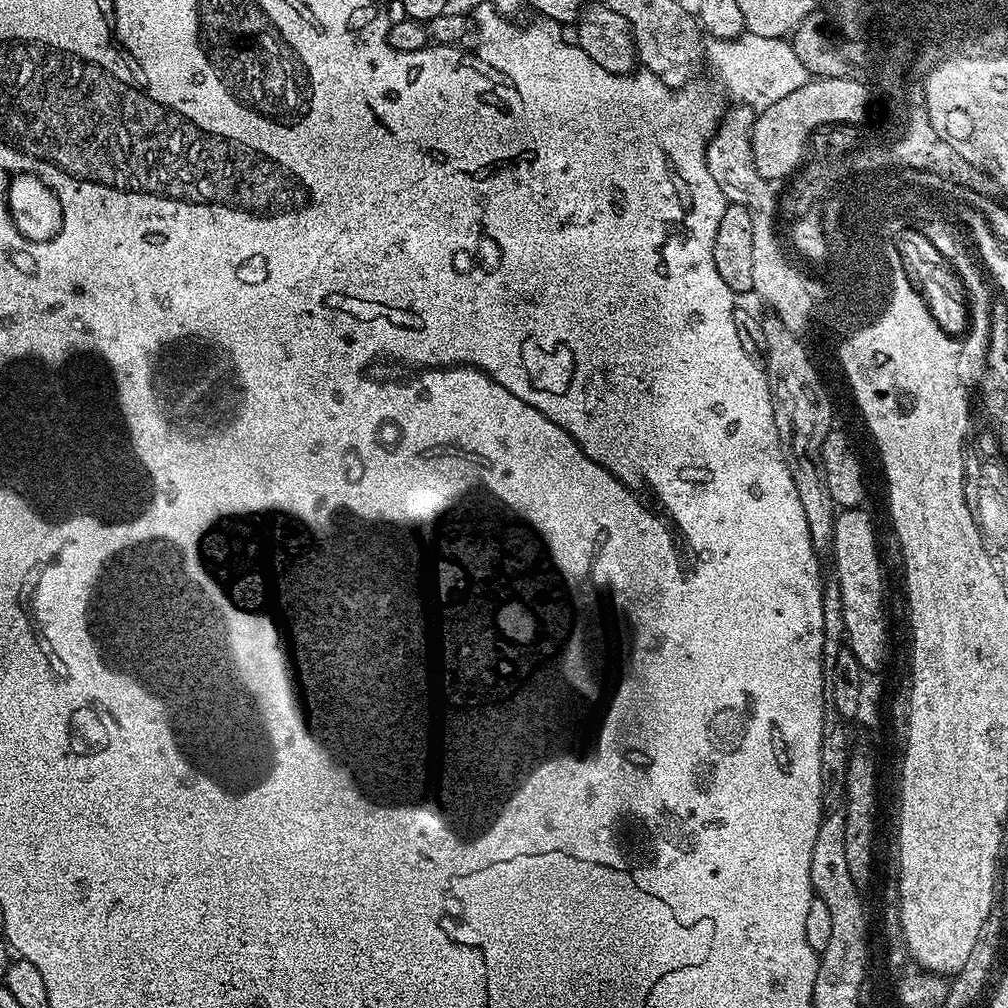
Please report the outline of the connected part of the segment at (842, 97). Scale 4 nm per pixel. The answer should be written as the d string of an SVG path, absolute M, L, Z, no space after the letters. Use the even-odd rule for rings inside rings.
M809 78L805 84L798 86L798 90L786 94L786 98L778 98L774 106L759 109L752 131L752 153L758 174L769 182L784 182L791 174L792 165L800 158L805 132L813 124L823 121L827 126L838 123L858 126L864 122L862 120L869 119L870 112L864 109L869 85L863 82L860 78L849 83L845 83L844 78Z

